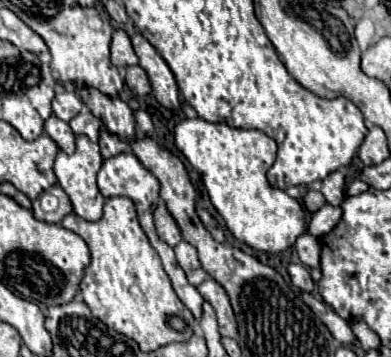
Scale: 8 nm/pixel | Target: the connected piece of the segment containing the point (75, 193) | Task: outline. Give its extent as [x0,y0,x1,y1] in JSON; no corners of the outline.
[54,136,106,222]

